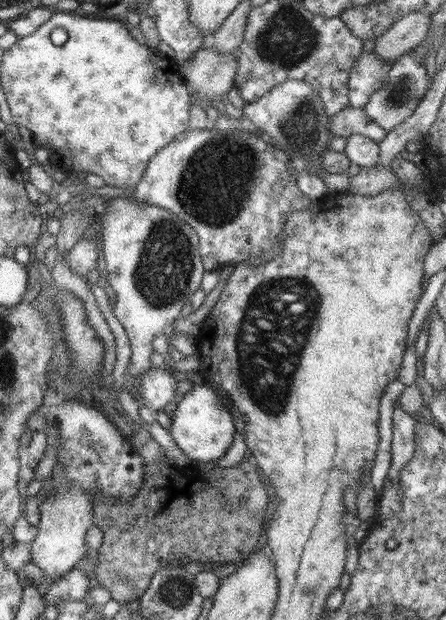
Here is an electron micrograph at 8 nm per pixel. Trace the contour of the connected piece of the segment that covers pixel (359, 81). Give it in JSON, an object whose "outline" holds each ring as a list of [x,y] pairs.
{"outline":[[[373,51],[361,54],[349,71],[347,90],[350,106],[363,109],[371,95],[383,86],[384,78],[394,63],[377,58]]]}

